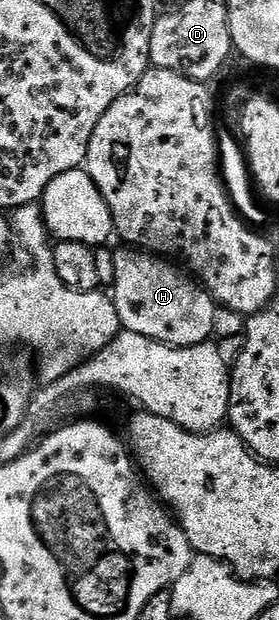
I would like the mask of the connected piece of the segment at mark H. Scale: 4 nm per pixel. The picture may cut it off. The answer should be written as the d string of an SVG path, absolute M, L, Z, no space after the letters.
M138 249L123 250L127 251L114 252L116 279L109 291L115 300L122 330L141 333L141 337L168 343L171 347L208 342L215 331L215 300L174 262Z

